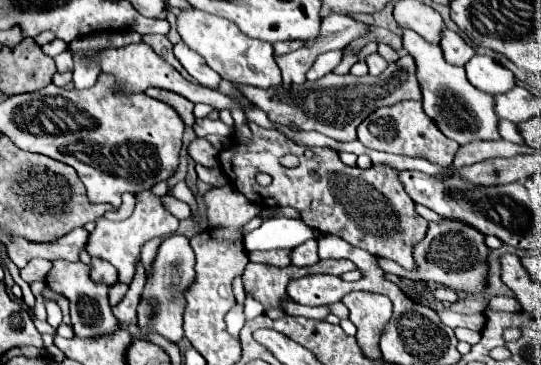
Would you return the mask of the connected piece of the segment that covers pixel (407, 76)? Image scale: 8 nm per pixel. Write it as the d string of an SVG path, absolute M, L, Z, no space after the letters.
M403 55L377 77L327 73L317 81L307 81L293 87L279 85L277 89L267 91L241 87L241 91L253 105L263 109L271 121L277 121L281 125L295 125L299 131L319 131L337 141L355 141L355 129L371 113L371 109L377 109L381 105L393 105L403 99L421 99L417 67L411 55Z

